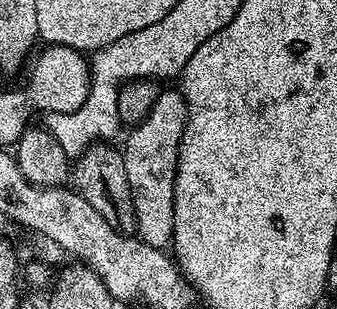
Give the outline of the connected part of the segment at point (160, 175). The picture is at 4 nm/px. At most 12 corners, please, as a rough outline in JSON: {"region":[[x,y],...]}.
{"region":[[161,91],[122,144],[135,235],[172,242],[183,91]]}

